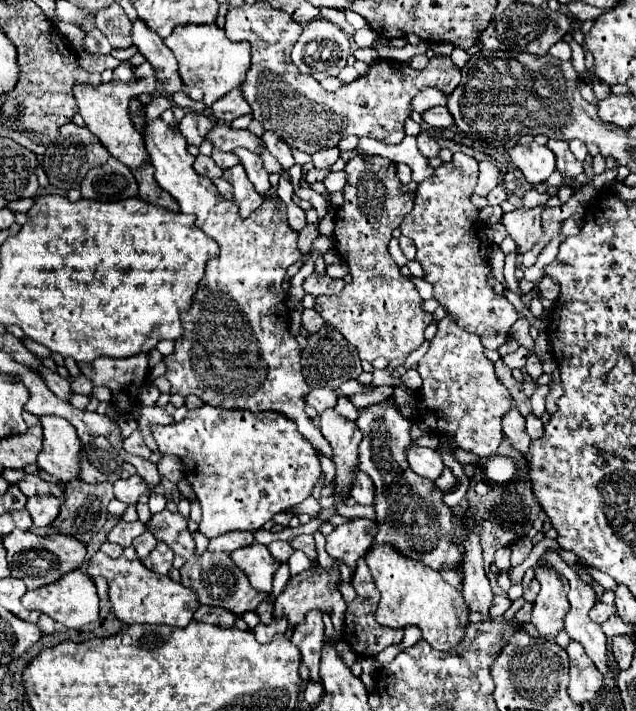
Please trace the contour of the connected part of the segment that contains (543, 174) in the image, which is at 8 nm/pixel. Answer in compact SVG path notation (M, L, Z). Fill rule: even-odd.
M514 145L508 149L508 155L514 161L514 165L524 173L526 183L538 185L556 171L554 153L546 145Z

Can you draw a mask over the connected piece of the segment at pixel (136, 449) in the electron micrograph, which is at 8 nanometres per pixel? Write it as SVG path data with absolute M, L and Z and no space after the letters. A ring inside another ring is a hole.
M134 431L128 439L124 439L124 449L132 455L138 455L138 457L148 459L148 457L150 457L150 449L148 449L148 447L144 449L144 443L142 443L142 441L144 441L144 439L142 439L140 431Z

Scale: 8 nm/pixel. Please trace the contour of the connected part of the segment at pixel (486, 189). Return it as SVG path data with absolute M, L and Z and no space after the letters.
M480 161L480 177L476 185L476 195L486 197L498 185L498 175L500 175L500 169L494 163Z

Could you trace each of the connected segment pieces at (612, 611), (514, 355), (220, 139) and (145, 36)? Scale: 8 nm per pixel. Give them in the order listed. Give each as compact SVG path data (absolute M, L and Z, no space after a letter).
M596 603L590 611L590 619L596 623L604 623L608 621L612 615L616 615L616 607L614 605L606 605L606 603Z
M520 346L516 351L508 354L506 358L506 365L510 369L520 369L525 367L527 359L530 357L531 352L525 347Z
M214 125L214 131L210 131L208 139L214 143L216 149L222 151L234 151L236 147L246 147L256 155L262 155L264 151L264 141L260 137L250 131L236 131L230 125Z
M140 19L134 21L132 25L132 41L138 47L138 51L148 59L148 63L154 67L156 79L168 97L184 89L184 83L178 75L176 57L164 45L164 41L158 35L154 35L154 31L148 31L148 27Z

